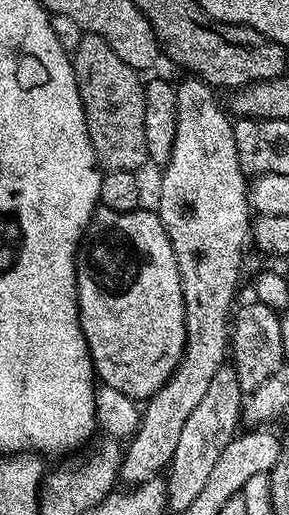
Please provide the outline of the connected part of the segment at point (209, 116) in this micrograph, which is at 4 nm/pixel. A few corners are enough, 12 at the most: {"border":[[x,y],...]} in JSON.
{"border":[[176,86],[158,207],[186,340],[143,403],[119,481],[169,469],[230,354],[250,242],[233,119]]}

